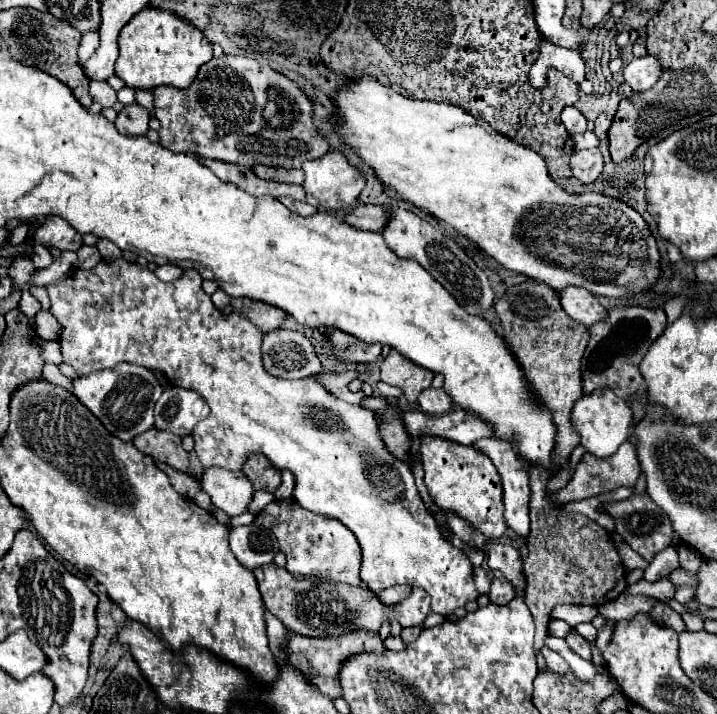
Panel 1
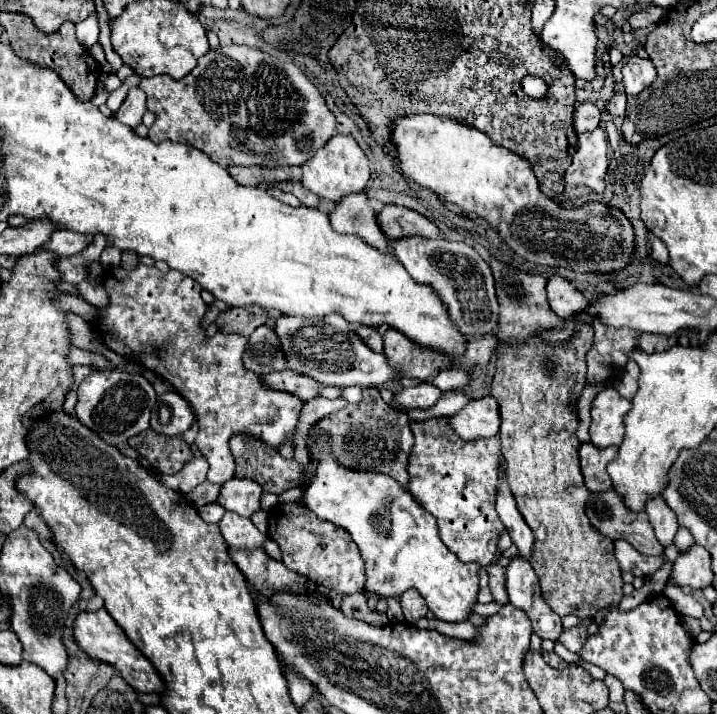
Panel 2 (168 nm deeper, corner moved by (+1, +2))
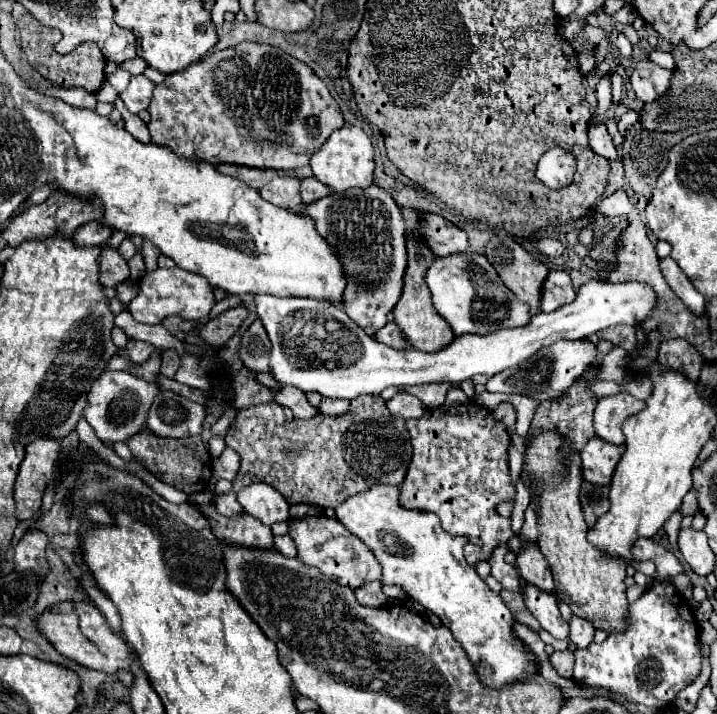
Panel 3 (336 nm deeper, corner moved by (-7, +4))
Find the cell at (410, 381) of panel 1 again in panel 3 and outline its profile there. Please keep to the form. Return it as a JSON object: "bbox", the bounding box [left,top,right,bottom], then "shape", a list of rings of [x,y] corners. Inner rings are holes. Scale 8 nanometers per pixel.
{"bbox":[393,231,455,353],"shape":[[[407,231],[407,255],[409,255],[409,265],[407,265],[407,273],[403,279],[405,285],[403,285],[401,299],[393,309],[393,317],[395,317],[397,327],[405,335],[405,341],[413,349],[419,349],[425,353],[437,353],[455,339],[455,333],[451,331],[449,323],[435,311],[431,303],[431,293],[427,291],[425,273],[427,273],[427,267],[431,265],[431,259],[435,259],[435,255],[431,253],[429,247],[423,245],[423,239],[417,235],[411,235],[411,231]]]}

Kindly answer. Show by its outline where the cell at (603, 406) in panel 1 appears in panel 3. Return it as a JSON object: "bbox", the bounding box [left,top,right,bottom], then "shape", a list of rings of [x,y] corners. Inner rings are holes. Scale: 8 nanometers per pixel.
{"bbox":[595,393,645,445],"shape":[[[619,393],[619,395],[611,395],[611,397],[601,397],[597,401],[595,407],[595,433],[597,437],[615,443],[615,445],[623,445],[625,437],[621,433],[621,425],[629,415],[639,413],[645,407],[645,401],[635,399],[629,393]]]}

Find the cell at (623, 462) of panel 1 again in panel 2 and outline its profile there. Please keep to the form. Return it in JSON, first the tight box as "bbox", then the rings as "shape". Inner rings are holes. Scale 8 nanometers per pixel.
{"bbox":[579,443,617,491],"shape":[[[581,443],[579,461],[585,477],[585,485],[589,491],[609,491],[611,477],[607,473],[607,463],[617,457],[617,447],[599,449],[593,443]]]}

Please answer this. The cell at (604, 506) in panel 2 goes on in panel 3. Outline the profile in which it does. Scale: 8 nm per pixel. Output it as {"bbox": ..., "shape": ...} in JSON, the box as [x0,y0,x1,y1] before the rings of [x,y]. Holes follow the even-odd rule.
{"bbox":[581,481,611,527],"shape":[[[585,481],[581,485],[581,505],[583,505],[587,525],[595,527],[597,519],[601,515],[605,515],[609,511],[609,507],[611,507],[609,489],[605,485],[591,485],[591,483]]]}

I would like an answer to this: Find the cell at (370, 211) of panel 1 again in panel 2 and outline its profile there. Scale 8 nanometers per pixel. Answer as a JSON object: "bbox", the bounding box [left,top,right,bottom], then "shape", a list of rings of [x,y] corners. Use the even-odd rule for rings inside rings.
{"bbox":[379,205,439,241],"shape":[[[385,205],[379,213],[379,225],[383,233],[397,241],[399,237],[439,237],[439,229],[421,213],[399,207],[399,205]]]}

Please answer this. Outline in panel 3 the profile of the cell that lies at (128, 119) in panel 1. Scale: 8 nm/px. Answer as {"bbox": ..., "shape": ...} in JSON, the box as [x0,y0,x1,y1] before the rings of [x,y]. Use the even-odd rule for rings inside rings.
{"bbox":[121,75,155,115],"shape":[[[143,75],[131,77],[129,87],[121,93],[121,99],[123,99],[125,107],[127,107],[131,113],[139,115],[139,111],[143,111],[143,109],[149,107],[153,87],[155,87],[155,85],[153,85],[147,77],[143,77]]]}

